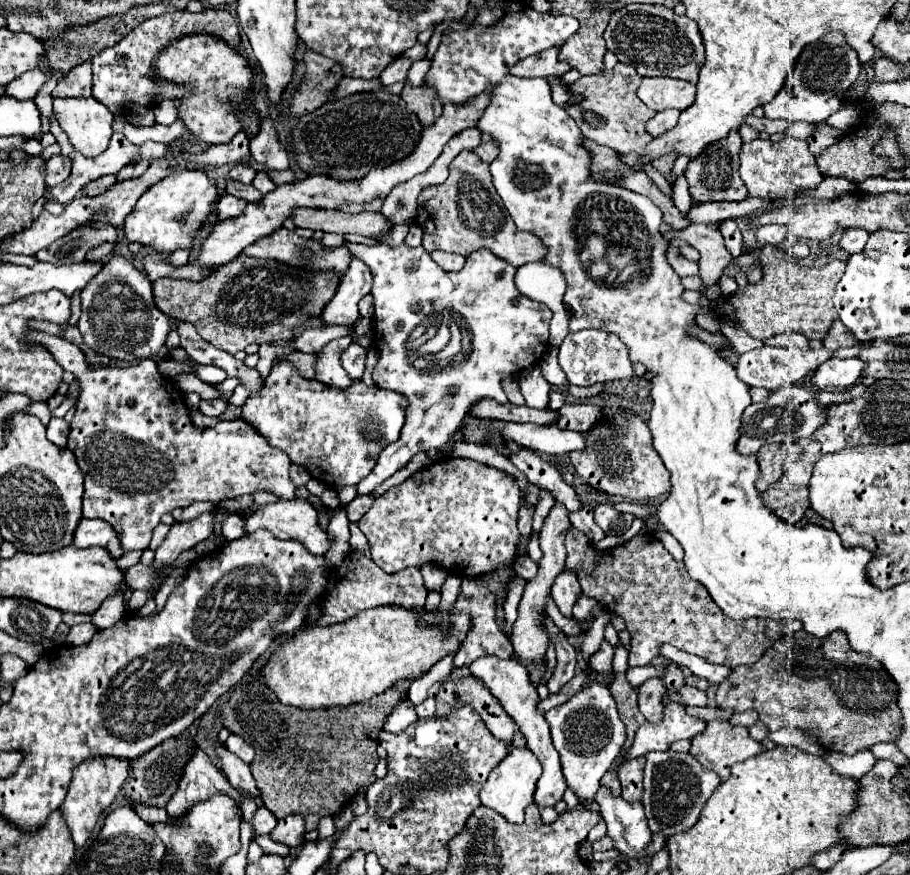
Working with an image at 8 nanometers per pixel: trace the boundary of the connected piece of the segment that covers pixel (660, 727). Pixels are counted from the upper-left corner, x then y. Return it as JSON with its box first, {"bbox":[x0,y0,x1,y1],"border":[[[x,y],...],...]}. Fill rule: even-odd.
{"bbox":[620,700,706,760],"border":[[[662,700],[662,706],[664,706],[664,718],[658,724],[646,722],[644,726],[640,726],[630,750],[620,760],[634,760],[654,750],[664,752],[670,748],[672,742],[694,738],[698,736],[698,732],[706,728],[706,722],[698,722],[696,718],[688,716],[684,706],[672,700]]]}

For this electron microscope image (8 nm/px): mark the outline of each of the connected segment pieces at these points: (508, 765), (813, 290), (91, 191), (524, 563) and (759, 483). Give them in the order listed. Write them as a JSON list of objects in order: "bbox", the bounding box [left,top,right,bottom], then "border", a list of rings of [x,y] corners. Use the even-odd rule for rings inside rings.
[{"bbox":[480,746,540,824],"border":[[[510,746],[506,760],[498,762],[492,768],[486,784],[482,786],[480,800],[484,806],[494,808],[498,814],[502,814],[506,820],[510,820],[514,824],[522,824],[524,808],[534,800],[532,796],[534,796],[534,788],[536,788],[538,778],[540,778],[540,764],[538,764],[538,758],[530,752],[530,748],[528,746],[524,746],[524,748]]]},{"bbox":[720,246,846,340],"border":[[[766,246],[760,254],[760,260],[764,266],[762,282],[756,286],[748,284],[748,290],[742,296],[732,294],[730,300],[720,308],[720,314],[738,322],[752,338],[758,340],[782,332],[798,332],[808,340],[826,338],[832,322],[838,318],[832,296],[844,274],[846,262],[832,260],[820,268],[800,268],[788,252],[782,252],[774,246]]]},{"bbox":[82,176,116,196],"border":[[[102,176],[102,178],[86,184],[86,188],[82,188],[82,194],[84,196],[98,196],[98,194],[106,192],[114,182],[116,182],[116,176]]]},{"bbox":[514,554,538,580],"border":[[[522,554],[522,556],[518,556],[518,560],[516,560],[516,564],[514,564],[514,570],[516,570],[516,574],[518,574],[520,578],[532,580],[532,578],[538,574],[538,564],[532,562],[532,558],[530,558],[528,554]]]},{"bbox":[756,444,784,492],"border":[[[778,444],[762,446],[756,456],[758,456],[758,466],[760,466],[760,476],[756,480],[756,488],[762,492],[780,478],[780,474],[784,472],[784,466],[782,466],[782,454],[780,454]]]}]

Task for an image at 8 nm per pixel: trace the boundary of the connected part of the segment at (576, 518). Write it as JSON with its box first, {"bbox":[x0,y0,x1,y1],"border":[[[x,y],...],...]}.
{"bbox":[570,504,606,544],"border":[[[588,504],[580,512],[570,512],[570,522],[574,524],[574,528],[578,528],[580,532],[584,532],[594,544],[598,544],[600,540],[606,538],[606,534],[602,534],[602,530],[594,524],[592,508]]]}

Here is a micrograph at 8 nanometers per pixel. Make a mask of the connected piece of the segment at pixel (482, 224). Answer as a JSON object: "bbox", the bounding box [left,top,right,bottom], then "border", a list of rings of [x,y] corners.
{"bbox":[414,152,546,268],"border":[[[460,152],[450,162],[450,176],[442,184],[428,186],[420,192],[414,222],[424,230],[422,246],[428,252],[442,250],[468,256],[478,248],[488,248],[494,256],[510,262],[516,268],[536,262],[546,254],[544,246],[534,234],[520,232],[514,226],[492,186],[488,164],[482,162],[474,152]]]}

